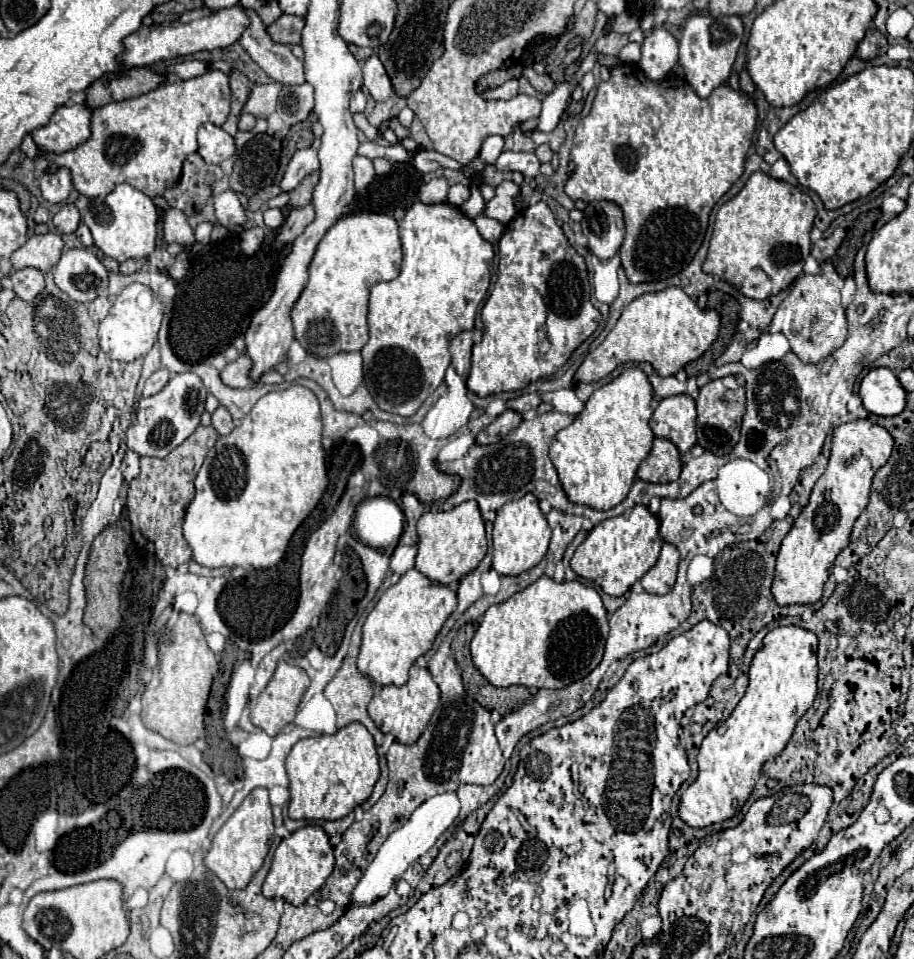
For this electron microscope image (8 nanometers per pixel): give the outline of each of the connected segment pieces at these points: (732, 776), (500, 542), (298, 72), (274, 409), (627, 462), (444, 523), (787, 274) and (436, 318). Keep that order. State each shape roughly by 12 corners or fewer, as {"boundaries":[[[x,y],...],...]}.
{"boundaries":[[[766,634],[680,818],[732,818],[816,698],[816,634]],[[534,494],[504,504],[494,520],[492,568],[518,576],[550,544]],[[254,10],[238,40],[272,80],[304,82],[302,60],[272,42]],[[294,384],[218,438],[182,526],[208,568],[262,570],[328,486]],[[632,366],[552,438],[572,502],[610,510],[652,448]],[[476,500],[418,520],[416,568],[452,584],[484,558]],[[754,172],[718,210],[704,272],[774,296],[810,254],[814,202]],[[412,204],[400,276],[370,288],[364,384],[412,416],[474,328],[494,248]]]}

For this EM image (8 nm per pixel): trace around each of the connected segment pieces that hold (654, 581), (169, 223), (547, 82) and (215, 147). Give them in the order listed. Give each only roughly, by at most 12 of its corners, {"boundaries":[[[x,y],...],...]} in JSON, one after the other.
{"boundaries":[[[664,544],[658,562],[642,576],[650,594],[668,594],[680,552]],[[164,212],[164,240],[190,246],[196,242],[186,214]],[[532,66],[524,67],[522,75],[533,88],[548,94],[554,90],[548,74],[537,74]],[[216,124],[198,130],[198,154],[222,164],[236,152],[234,138]]]}

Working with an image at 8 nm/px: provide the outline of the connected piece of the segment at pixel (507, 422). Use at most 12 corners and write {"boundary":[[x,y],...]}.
{"boundary":[[502,412],[478,436],[476,444],[494,444],[522,422],[520,414]]}

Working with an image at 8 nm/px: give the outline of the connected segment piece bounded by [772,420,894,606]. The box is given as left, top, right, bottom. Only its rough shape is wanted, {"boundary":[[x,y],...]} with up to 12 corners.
{"boundary":[[852,420],[780,544],[776,604],[812,604],[894,448]]}

